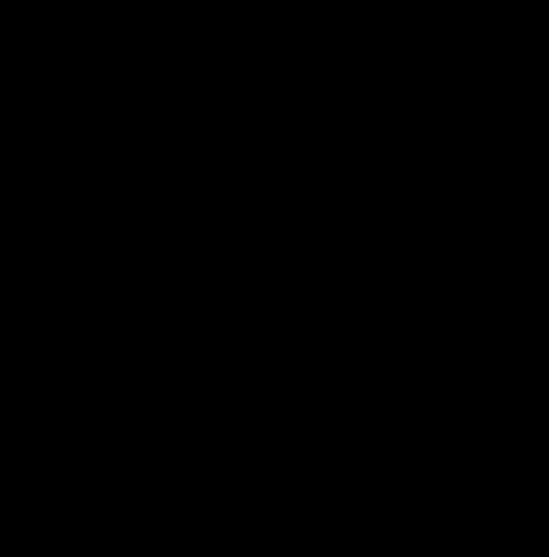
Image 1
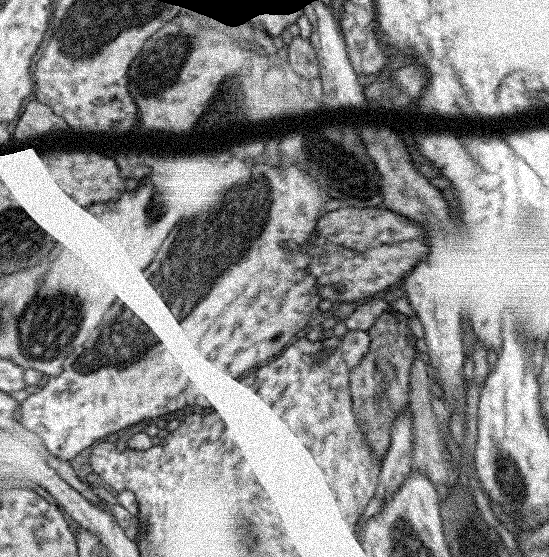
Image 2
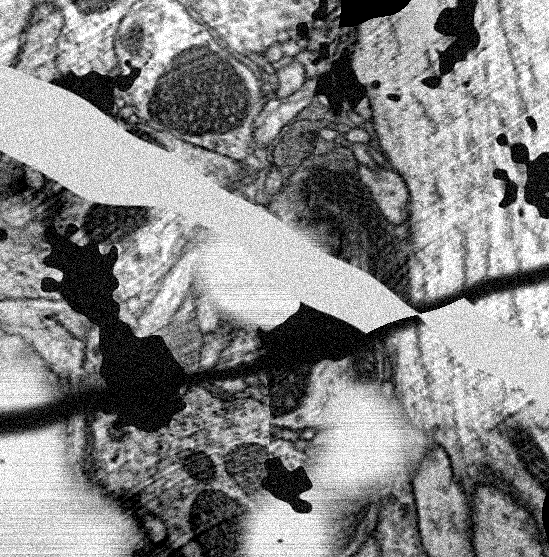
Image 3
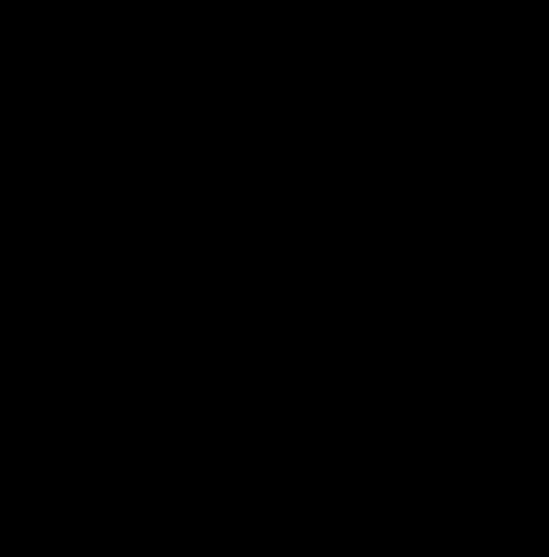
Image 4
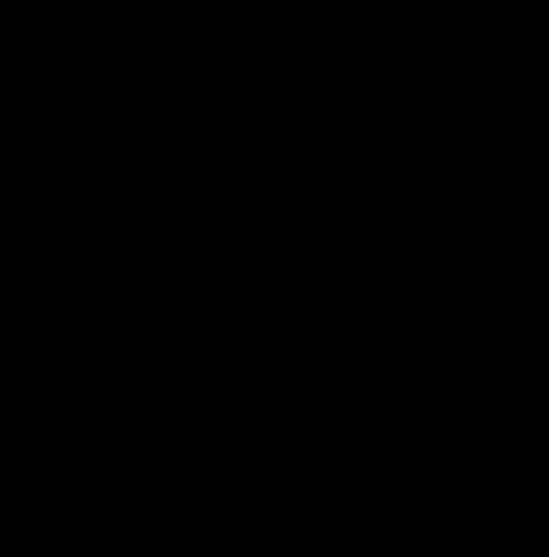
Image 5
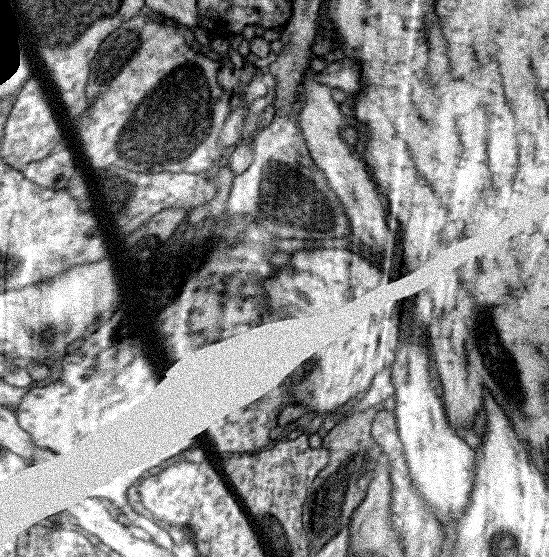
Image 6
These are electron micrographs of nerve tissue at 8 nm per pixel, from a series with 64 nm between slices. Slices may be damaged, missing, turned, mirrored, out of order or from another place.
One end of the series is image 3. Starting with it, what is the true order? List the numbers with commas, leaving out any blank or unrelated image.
3, 6, 2

